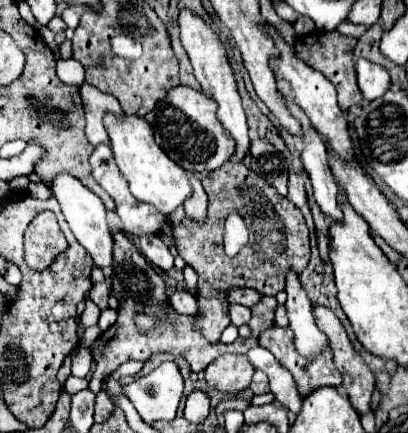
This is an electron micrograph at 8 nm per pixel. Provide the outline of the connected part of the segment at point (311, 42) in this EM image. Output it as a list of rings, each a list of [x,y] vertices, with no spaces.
[[[314,31],[310,35],[298,37],[294,49],[296,55],[310,65],[312,69],[320,71],[334,87],[338,93],[338,103],[344,111],[348,111],[352,105],[360,105],[362,101],[362,93],[356,85],[356,71],[354,71],[354,59],[352,59],[352,51],[354,51],[356,39],[354,37],[344,37],[338,31],[330,31],[330,33],[322,33],[322,31]]]

